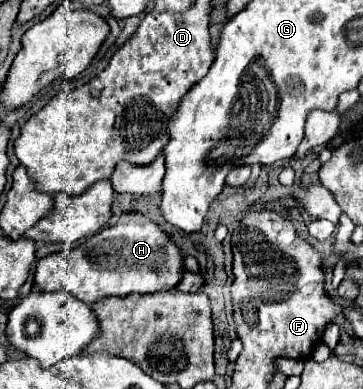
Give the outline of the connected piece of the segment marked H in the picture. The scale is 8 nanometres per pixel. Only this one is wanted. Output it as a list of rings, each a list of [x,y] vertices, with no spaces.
[[[125,213],[115,227],[107,227],[73,249],[51,253],[37,263],[35,285],[41,291],[67,289],[91,305],[107,295],[171,291],[183,273],[183,257],[167,233],[141,213]]]

